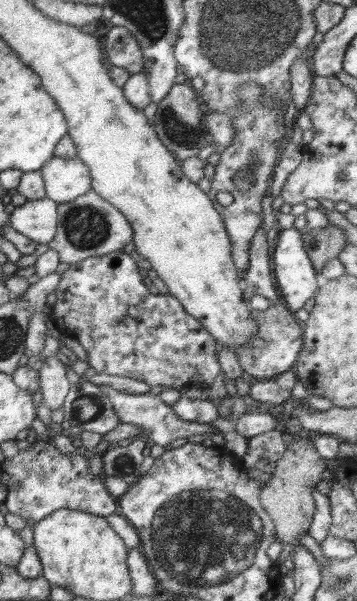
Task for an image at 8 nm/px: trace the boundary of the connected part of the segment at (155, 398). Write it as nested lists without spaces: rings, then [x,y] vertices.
[[[100,386],[100,390],[108,396],[112,405],[114,405],[114,412],[120,417],[120,422],[130,423],[140,427],[140,434],[138,438],[144,440],[151,440],[154,444],[160,446],[168,446],[170,442],[174,442],[177,438],[188,438],[196,434],[206,434],[208,432],[216,433],[208,424],[200,424],[199,422],[189,422],[182,420],[174,412],[173,408],[164,403],[158,395],[146,394],[128,394],[127,392],[120,392],[111,386]]]

